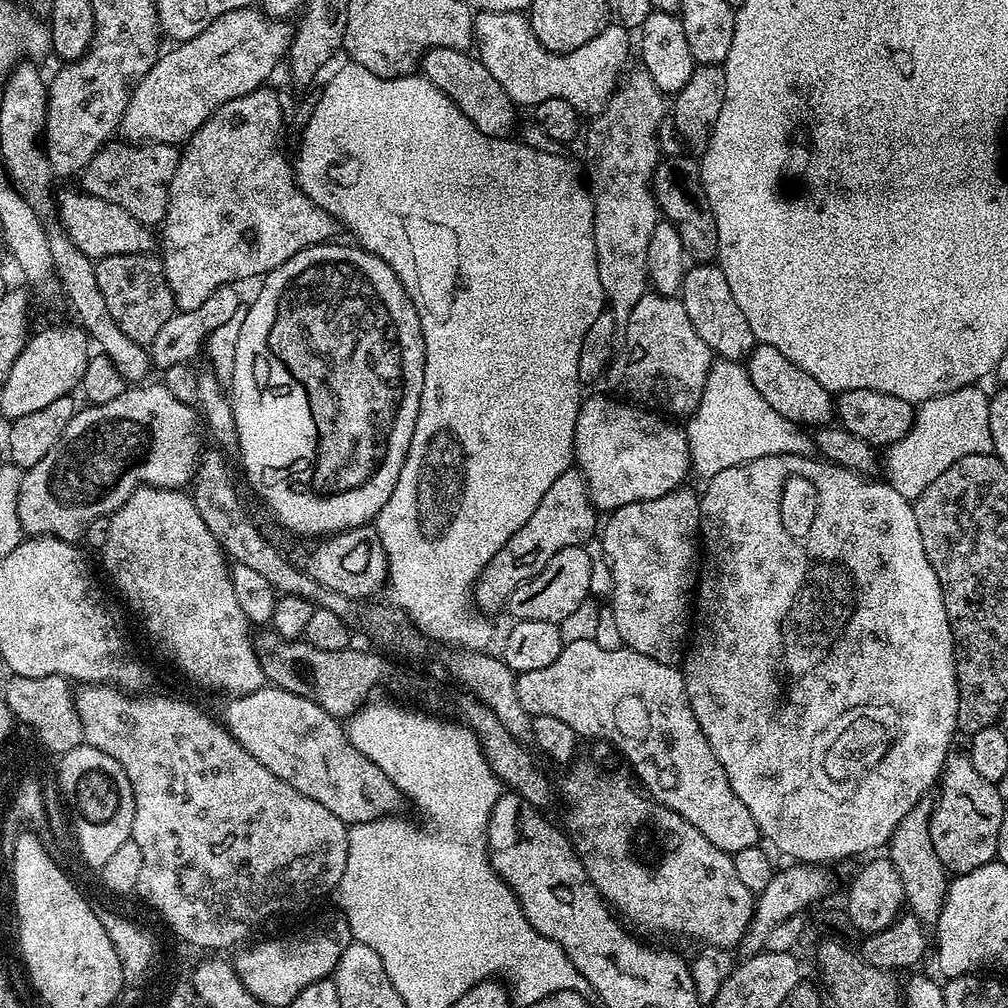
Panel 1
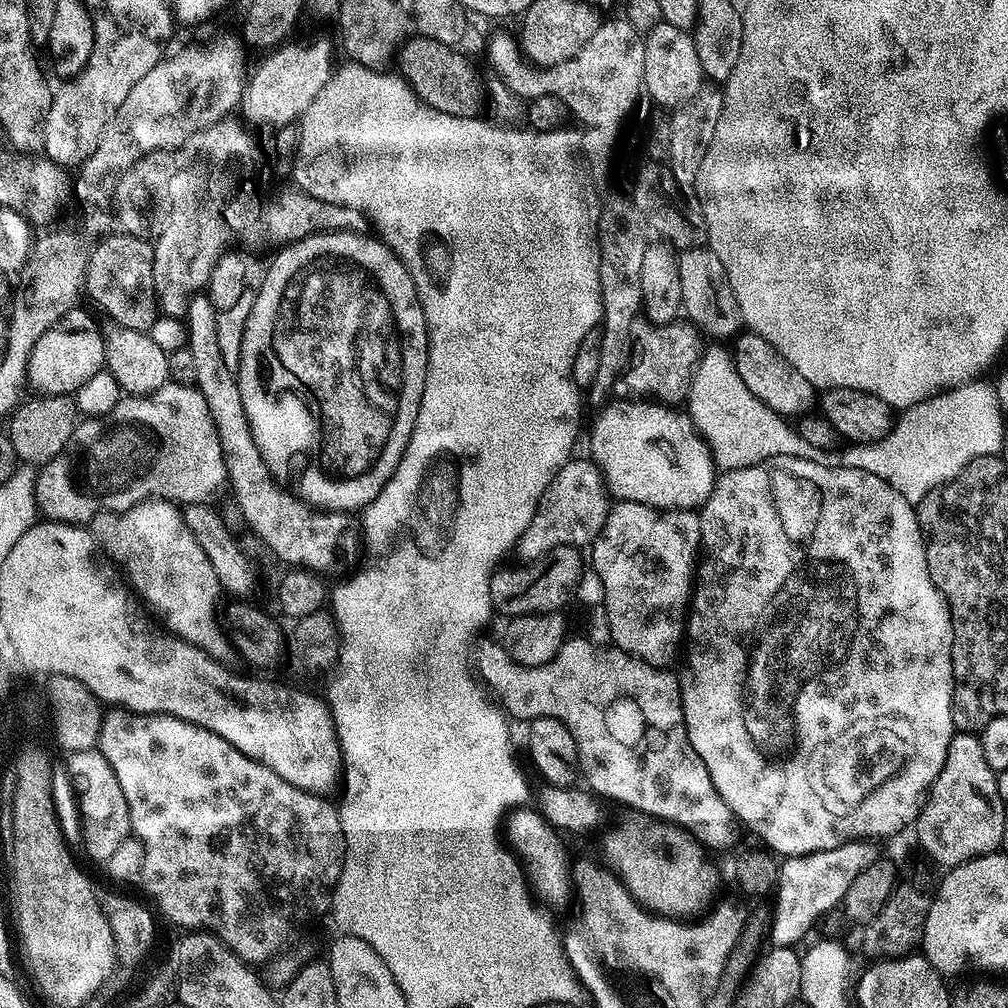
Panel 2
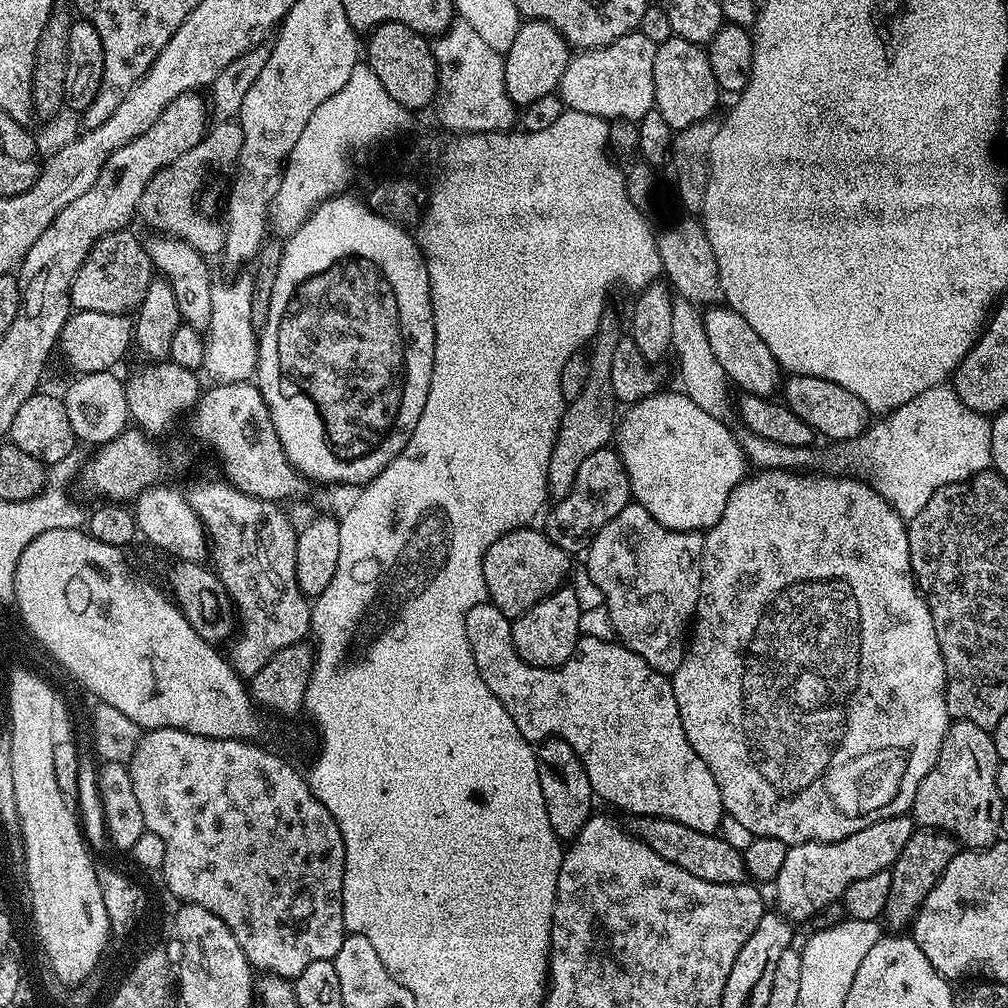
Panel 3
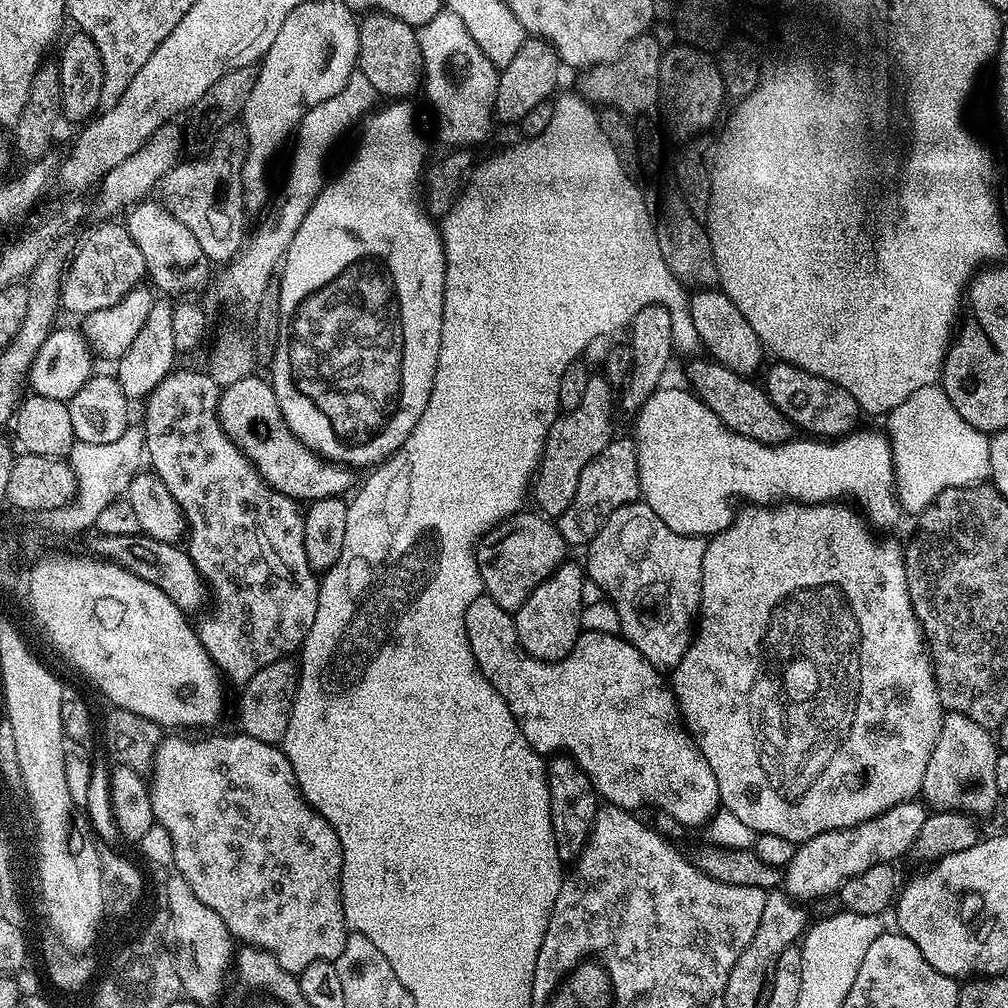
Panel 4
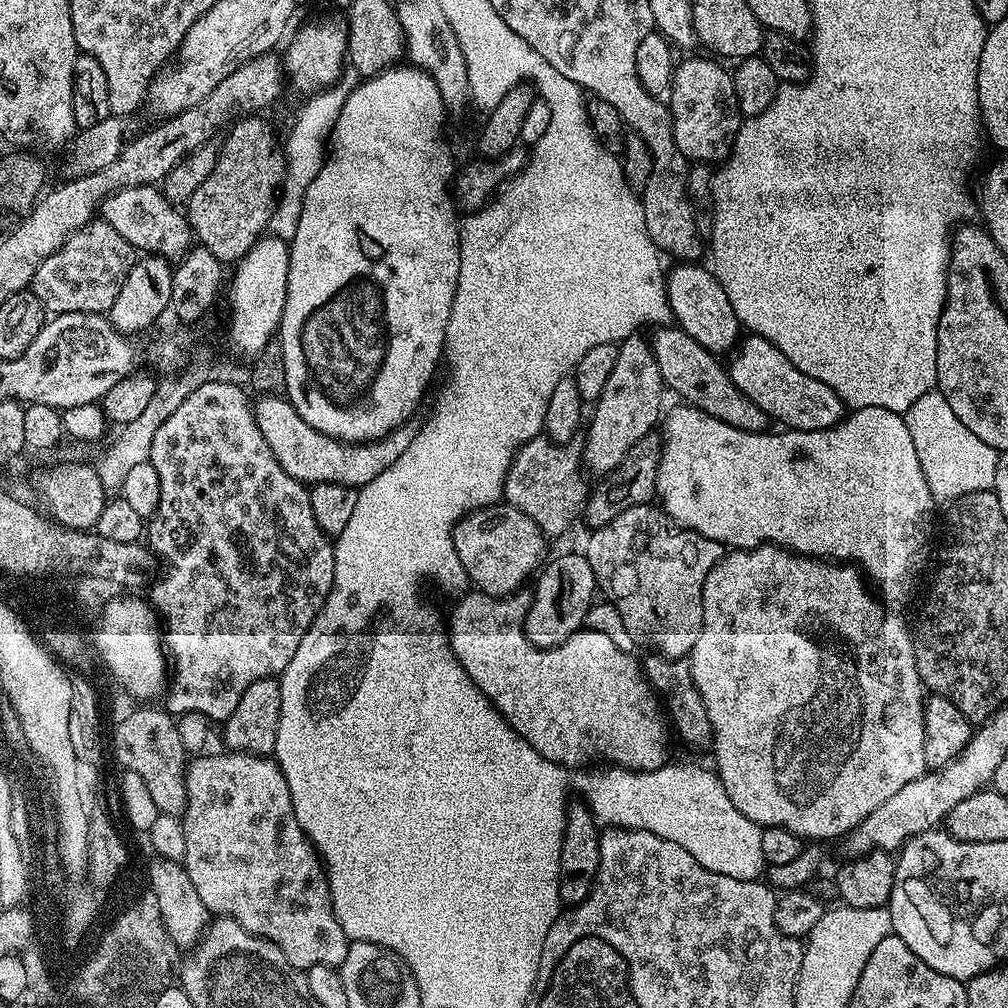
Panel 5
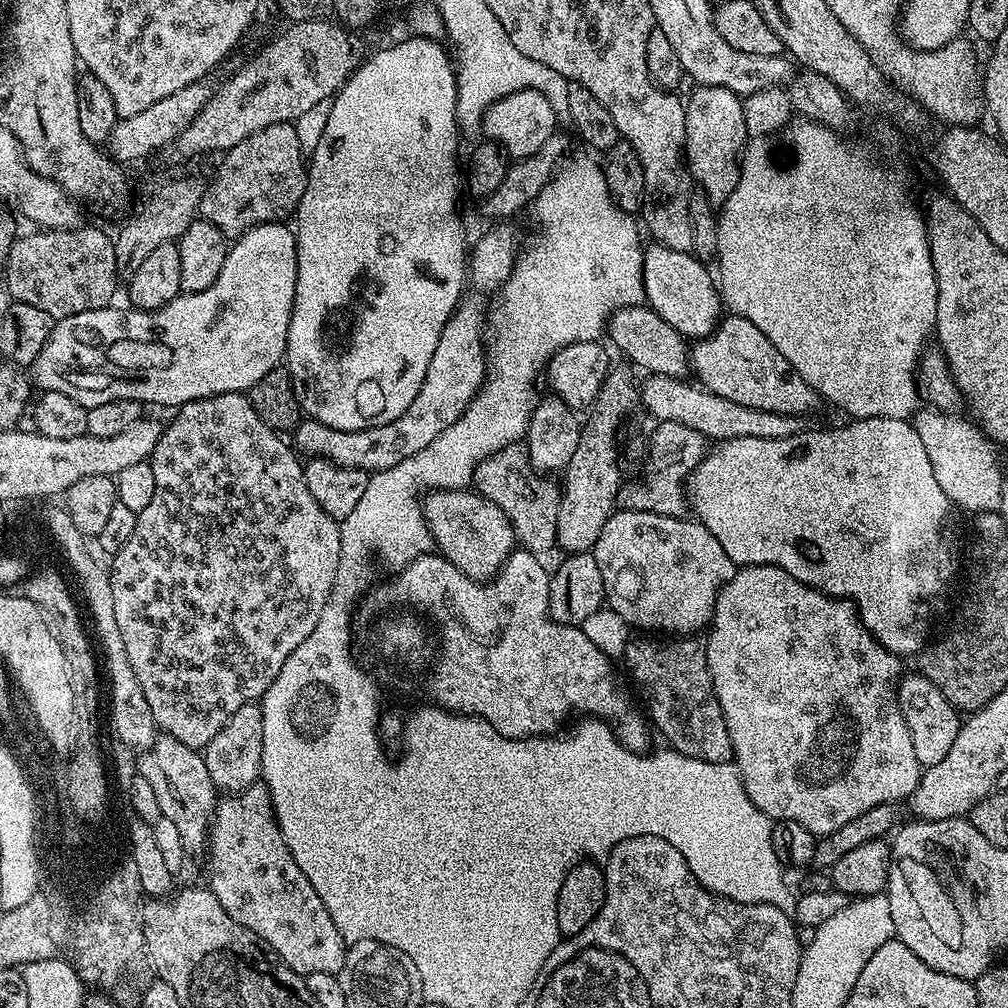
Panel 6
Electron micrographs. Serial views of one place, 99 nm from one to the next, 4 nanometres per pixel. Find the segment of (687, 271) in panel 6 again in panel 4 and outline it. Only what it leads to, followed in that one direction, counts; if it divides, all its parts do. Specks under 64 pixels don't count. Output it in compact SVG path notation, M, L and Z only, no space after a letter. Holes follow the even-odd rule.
M719 290L693 291L688 302L688 309L690 318L694 320L694 330L698 330L698 338L703 351L708 351L705 353L711 359L715 360L717 364L726 366L726 370L734 370L740 376L751 377L756 374L752 372L761 371L762 365L765 363L766 349L761 344L758 334L754 334L750 322L746 322L746 318L742 318L738 306L734 306L734 302L730 302L730 298L726 298L724 292Z

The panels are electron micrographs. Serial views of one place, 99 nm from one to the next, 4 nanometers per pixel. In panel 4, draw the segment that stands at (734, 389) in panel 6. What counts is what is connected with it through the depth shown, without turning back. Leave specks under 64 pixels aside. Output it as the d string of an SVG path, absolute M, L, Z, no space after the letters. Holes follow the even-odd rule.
M772 362L767 365L763 373L762 387L764 392L786 414L786 418L801 433L811 434L816 438L839 438L848 435L857 427L856 419L862 416L858 402L845 388L830 382L826 378L818 378L801 368L795 368L792 364Z

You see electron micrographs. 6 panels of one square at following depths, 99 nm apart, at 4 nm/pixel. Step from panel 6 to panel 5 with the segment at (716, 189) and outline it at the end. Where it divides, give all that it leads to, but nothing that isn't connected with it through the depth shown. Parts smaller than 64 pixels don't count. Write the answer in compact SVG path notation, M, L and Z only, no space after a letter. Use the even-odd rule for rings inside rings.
M692 56L681 64L679 61L672 73L672 91L666 96L678 150L682 150L688 161L709 166L728 159L732 152L732 142L742 123L740 107L736 104L732 72L715 64L720 62L712 60Z

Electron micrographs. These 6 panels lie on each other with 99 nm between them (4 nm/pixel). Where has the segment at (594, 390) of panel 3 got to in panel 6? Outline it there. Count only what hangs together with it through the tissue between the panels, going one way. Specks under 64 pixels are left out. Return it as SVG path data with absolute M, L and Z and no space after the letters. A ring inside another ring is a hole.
M517 442L507 444L493 456L487 456L476 468L474 477L475 491L484 499L494 502L512 522L521 549L537 554L553 551L558 534L558 510L562 488L552 478L545 478L536 471L527 447Z

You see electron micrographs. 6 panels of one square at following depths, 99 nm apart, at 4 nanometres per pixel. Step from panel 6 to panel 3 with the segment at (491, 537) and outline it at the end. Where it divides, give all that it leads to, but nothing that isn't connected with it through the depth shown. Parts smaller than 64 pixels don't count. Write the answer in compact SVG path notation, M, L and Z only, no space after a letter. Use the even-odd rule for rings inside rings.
M525 526L504 532L486 550L482 574L488 591L487 599L502 614L515 618L542 598L565 587L568 576L569 553L563 552L554 541L536 526Z

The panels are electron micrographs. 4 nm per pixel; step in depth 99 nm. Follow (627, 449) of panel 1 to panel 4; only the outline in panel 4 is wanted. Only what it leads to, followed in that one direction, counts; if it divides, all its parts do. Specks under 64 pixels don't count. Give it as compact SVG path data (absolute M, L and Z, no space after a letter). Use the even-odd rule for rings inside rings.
M661 386L652 393L650 398L646 398L646 402L635 413L636 433L634 439L636 441L636 453L638 454L638 478L640 479L640 495L643 503L650 506L650 510L654 510L654 514L658 514L658 518L662 518L662 522L666 522L666 526L670 526L670 530L674 530L683 536L702 536L711 538L717 536L722 530L726 530L734 522L734 511L732 512L732 500L748 500L752 506L772 506L777 502L795 502L797 504L826 504L829 502L840 502L843 496L848 500L857 500L864 507L863 515L867 517L873 525L876 524L892 524L899 516L902 516L902 508L898 503L898 495L896 492L896 467L892 464L892 446L883 431L880 432L860 432L861 430L853 430L846 436L833 439L829 442L824 438L793 438L787 444L763 444L762 442L754 442L750 438L746 438L737 432L731 432L721 420L718 414L714 414L714 410L710 410L701 402L687 387L667 388Z

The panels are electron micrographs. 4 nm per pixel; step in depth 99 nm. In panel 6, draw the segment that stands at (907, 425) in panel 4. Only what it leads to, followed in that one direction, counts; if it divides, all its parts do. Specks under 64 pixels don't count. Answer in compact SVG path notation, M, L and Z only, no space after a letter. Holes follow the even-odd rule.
M924 406L914 417L914 427L918 438L922 438L922 446L926 446L930 466L934 466L934 478L938 478L938 486L942 486L946 498L955 507L972 510L974 514L993 513L999 509L1002 490L1006 487L994 454L995 447L975 423L964 422L958 417Z

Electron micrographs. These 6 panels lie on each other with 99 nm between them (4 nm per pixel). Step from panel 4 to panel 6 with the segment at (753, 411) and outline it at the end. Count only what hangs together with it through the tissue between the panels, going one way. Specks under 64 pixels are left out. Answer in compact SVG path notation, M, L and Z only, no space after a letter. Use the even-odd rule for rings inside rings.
M647 303L631 304L618 310L608 319L606 329L607 339L612 339L611 347L621 352L628 360L633 360L645 373L654 376L669 376L670 378L685 379L690 372L689 341L666 322L656 311L649 308Z

